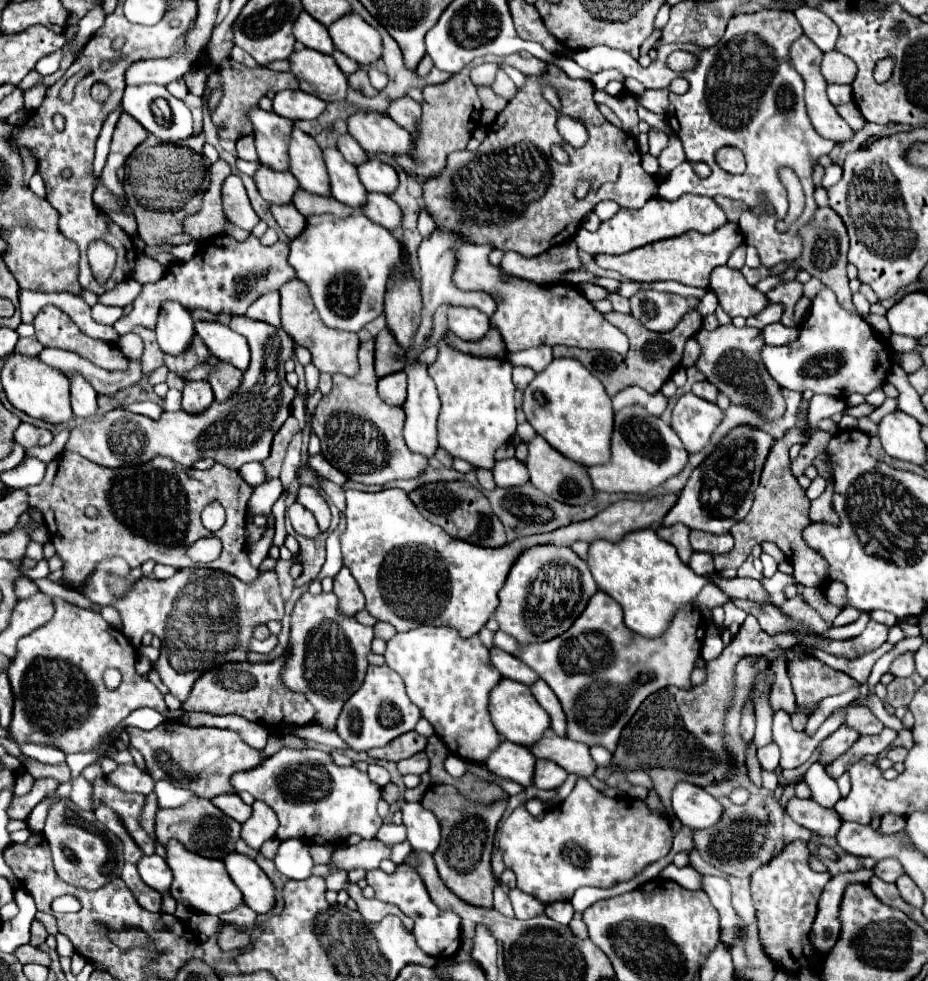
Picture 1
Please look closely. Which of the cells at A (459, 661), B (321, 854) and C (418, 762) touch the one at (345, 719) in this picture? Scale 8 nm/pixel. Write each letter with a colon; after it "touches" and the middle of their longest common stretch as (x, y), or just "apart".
A: touches (405, 688)
B: apart
C: apart

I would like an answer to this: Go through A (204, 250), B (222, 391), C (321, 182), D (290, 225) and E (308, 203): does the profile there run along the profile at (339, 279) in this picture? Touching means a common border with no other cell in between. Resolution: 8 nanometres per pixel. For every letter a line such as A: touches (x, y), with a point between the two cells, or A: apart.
A: touches (290, 262)
B: apart
C: apart
D: touches (303, 231)
E: touches (332, 215)

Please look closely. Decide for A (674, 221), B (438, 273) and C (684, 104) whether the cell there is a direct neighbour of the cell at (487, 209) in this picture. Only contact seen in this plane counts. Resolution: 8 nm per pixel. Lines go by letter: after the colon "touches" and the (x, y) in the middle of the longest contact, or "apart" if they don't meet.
A: touches (639, 207)
B: touches (455, 230)
C: touches (657, 188)

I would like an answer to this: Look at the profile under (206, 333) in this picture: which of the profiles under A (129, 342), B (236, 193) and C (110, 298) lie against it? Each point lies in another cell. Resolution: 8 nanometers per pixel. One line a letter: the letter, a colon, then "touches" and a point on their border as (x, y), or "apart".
A: apart
B: apart
C: apart

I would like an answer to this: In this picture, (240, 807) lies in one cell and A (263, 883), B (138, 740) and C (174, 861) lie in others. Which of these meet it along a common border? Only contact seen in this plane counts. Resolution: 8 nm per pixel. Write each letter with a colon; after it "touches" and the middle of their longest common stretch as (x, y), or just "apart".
A: apart
B: touches (222, 793)
C: apart

